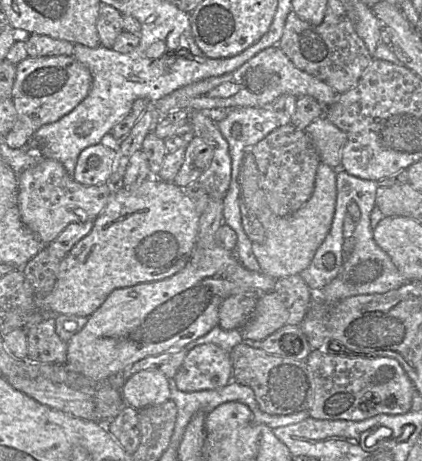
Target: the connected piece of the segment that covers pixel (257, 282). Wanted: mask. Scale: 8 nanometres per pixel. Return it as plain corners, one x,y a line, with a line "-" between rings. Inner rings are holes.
210,198
206,209
200,215
193,253
181,271
163,280
115,289
102,305
87,317
84,327
67,341
67,358
64,364
70,370
93,380
106,380
147,356
184,348
195,339
206,335
213,327
218,326
219,307
229,296
246,291
260,294
274,291
274,278
246,269
235,252
224,249
218,243
218,230
224,224
222,201

